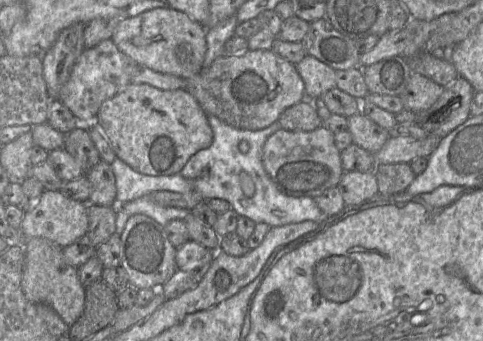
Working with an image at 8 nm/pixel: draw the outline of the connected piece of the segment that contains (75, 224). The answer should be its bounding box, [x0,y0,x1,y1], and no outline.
[18,190,88,248]

